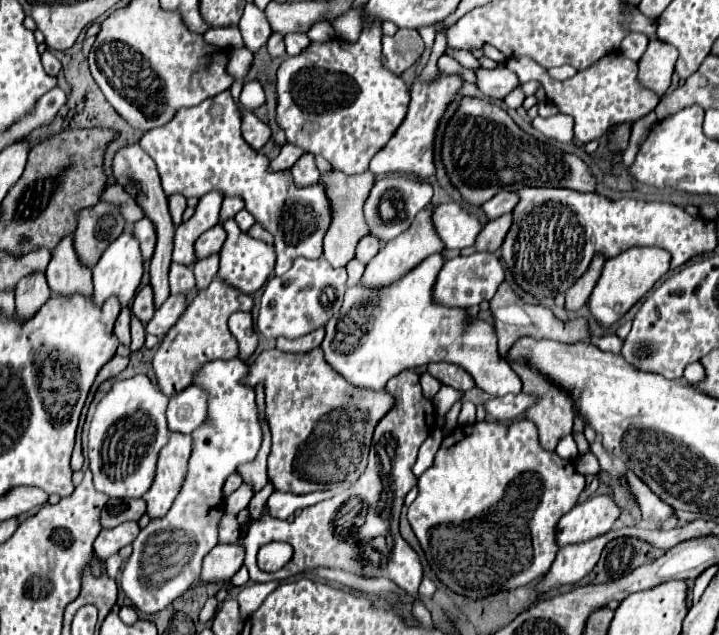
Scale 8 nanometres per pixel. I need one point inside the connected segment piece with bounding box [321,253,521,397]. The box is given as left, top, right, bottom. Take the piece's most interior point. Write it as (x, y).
(377, 334)

